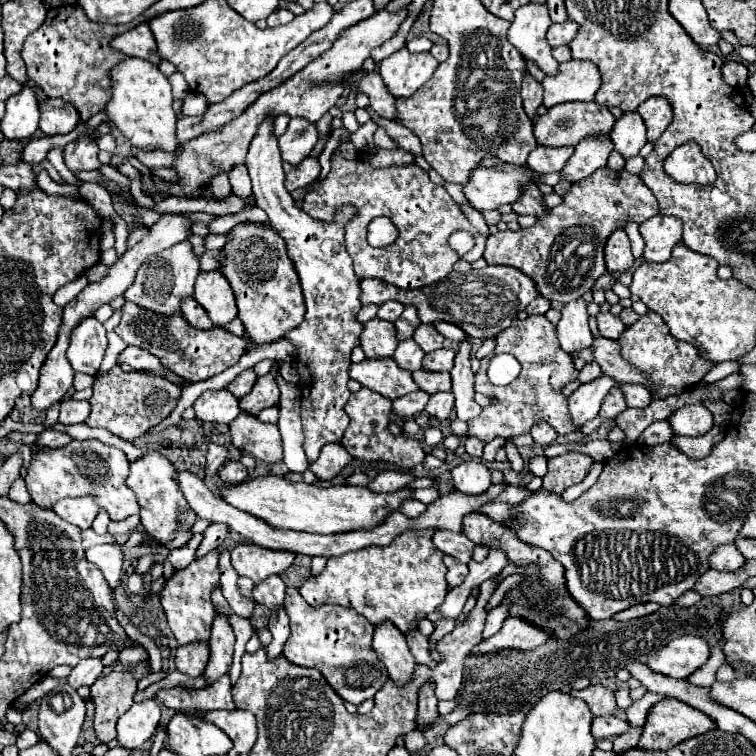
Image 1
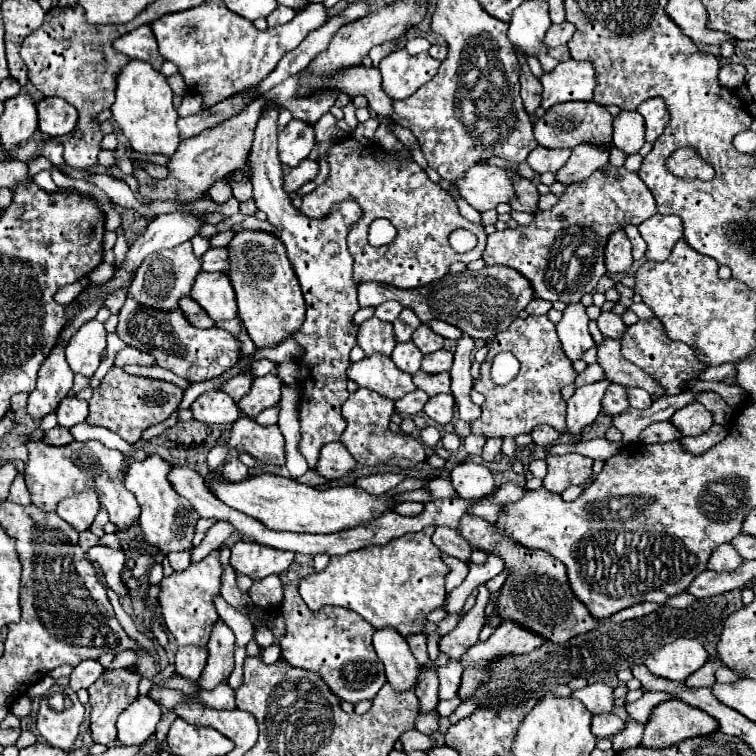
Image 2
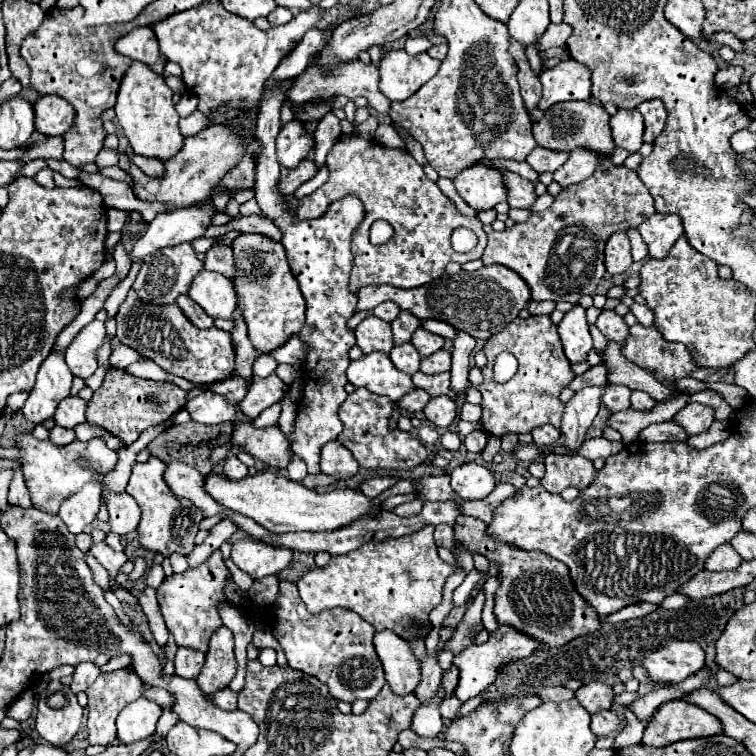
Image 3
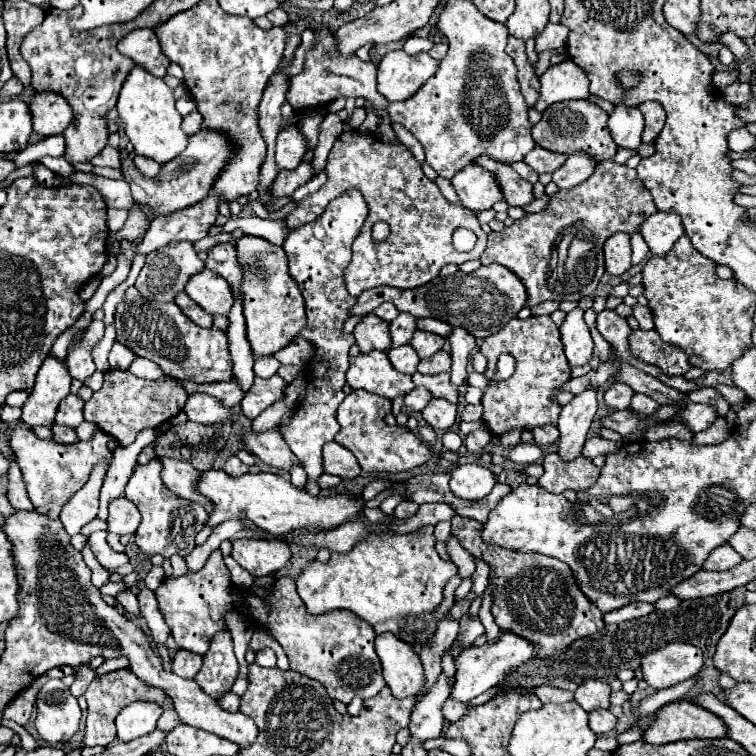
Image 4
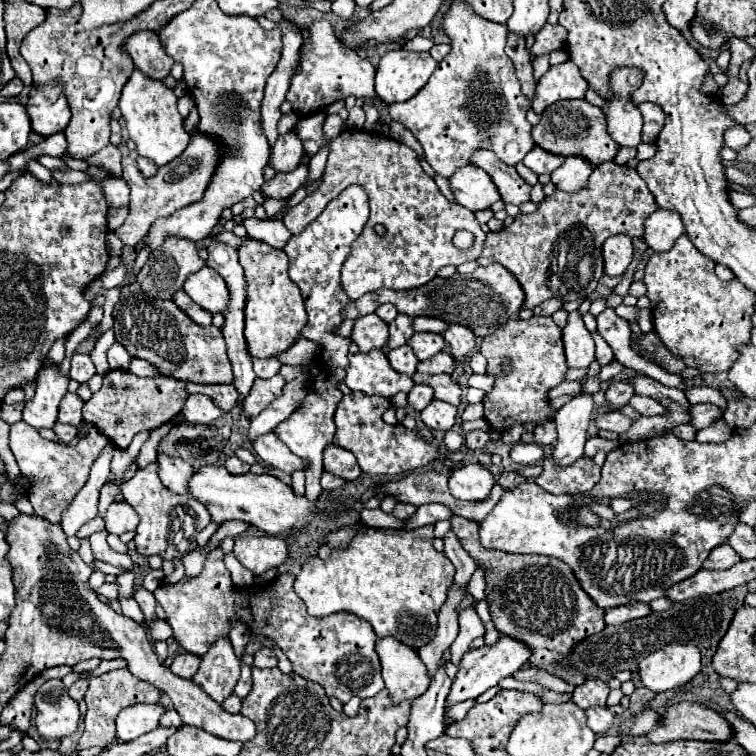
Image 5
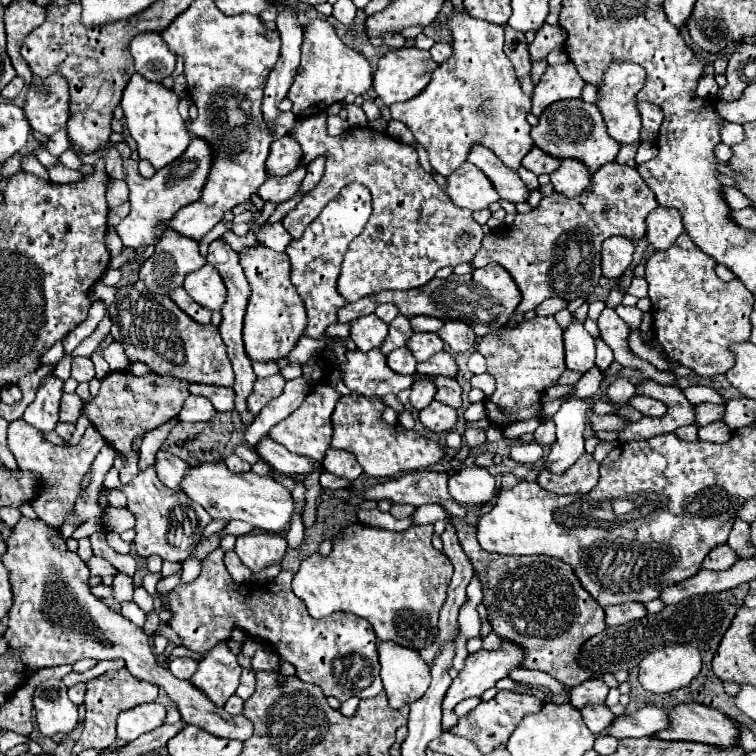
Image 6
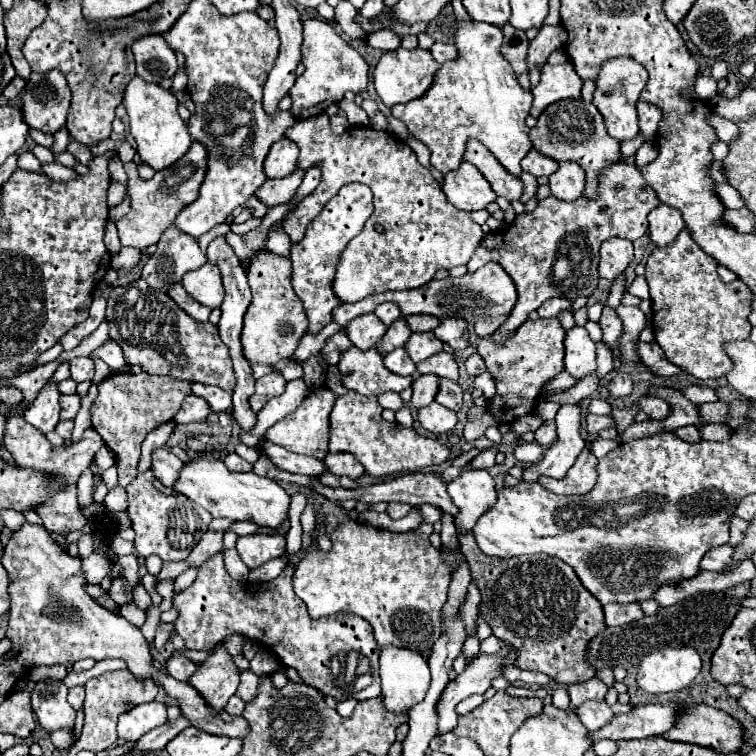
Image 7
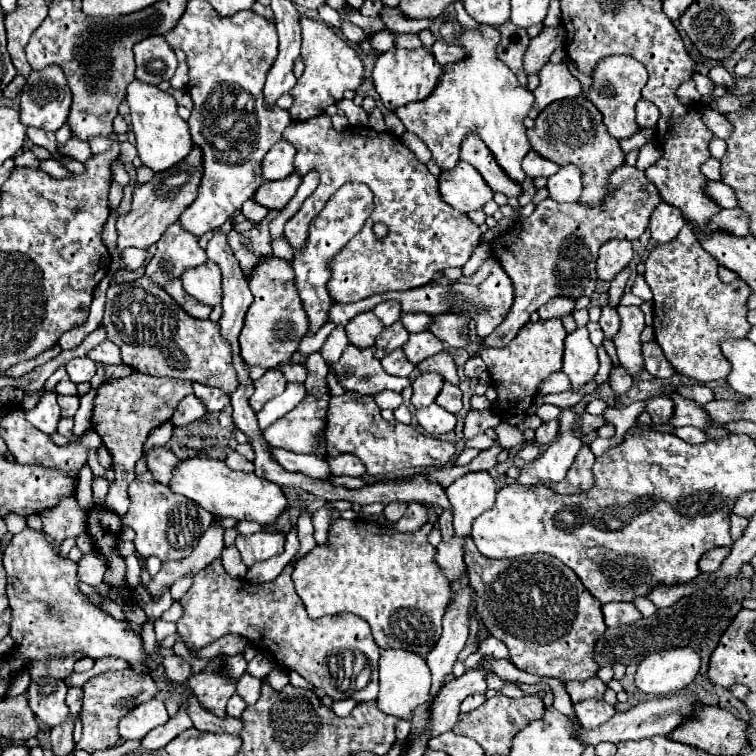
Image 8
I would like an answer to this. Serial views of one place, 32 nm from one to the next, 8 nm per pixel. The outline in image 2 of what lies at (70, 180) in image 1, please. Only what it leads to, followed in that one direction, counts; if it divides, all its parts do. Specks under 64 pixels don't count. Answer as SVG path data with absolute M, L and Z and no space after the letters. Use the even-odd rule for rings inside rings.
M48 140L48 142L46 142L46 148L44 148L44 152L42 152L42 156L48 158L54 166L58 166L60 172L64 172L64 170L62 170L62 166L64 166L64 160L62 160L62 144Z

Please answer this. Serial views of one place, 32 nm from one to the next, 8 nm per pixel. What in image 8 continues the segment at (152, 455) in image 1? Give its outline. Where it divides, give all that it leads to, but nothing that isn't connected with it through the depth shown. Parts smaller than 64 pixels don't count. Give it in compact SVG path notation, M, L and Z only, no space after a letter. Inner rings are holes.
M148 470L132 480L132 484L128 486L128 496L130 510L126 514L126 526L136 532L134 546L136 552L144 558L158 556L162 562L186 558L192 546L196 546L196 542L200 540L200 534L204 534L204 530L208 530L214 520L212 514L200 510L200 506L196 506L188 498L178 496L168 486L156 482Z

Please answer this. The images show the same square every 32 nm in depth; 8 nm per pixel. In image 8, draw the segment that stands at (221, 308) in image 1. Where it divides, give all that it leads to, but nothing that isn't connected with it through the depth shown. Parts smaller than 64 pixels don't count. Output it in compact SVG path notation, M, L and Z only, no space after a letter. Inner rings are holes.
M206 262L202 266L198 266L196 270L186 270L182 274L182 284L184 284L184 290L208 304L208 306L216 306L222 302L222 284L220 284L220 268L214 264L214 262Z

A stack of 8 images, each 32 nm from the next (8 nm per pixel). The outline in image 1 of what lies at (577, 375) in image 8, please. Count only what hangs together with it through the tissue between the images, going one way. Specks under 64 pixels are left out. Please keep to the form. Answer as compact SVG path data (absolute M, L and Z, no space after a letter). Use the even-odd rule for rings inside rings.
M578 298L578 300L564 304L560 314L562 314L562 318L556 326L560 346L568 354L574 354L576 350L588 348L592 344L594 336L588 328L588 312L586 312L584 298Z

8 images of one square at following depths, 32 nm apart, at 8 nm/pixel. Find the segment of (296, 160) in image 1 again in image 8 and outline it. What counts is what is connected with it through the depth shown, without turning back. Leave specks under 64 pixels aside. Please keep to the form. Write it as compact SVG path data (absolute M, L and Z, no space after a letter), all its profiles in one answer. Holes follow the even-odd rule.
M276 142L262 160L262 176L266 180L280 180L290 176L294 172L294 158L296 148L290 142Z

